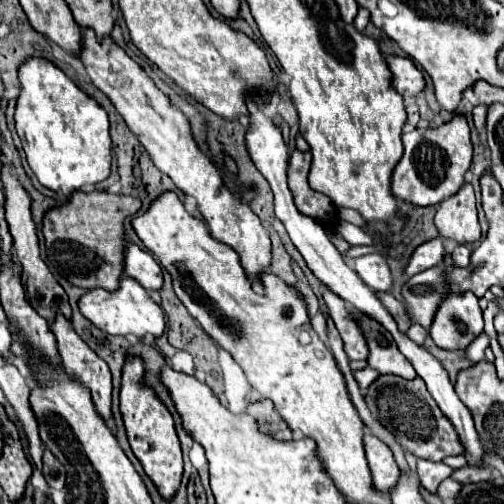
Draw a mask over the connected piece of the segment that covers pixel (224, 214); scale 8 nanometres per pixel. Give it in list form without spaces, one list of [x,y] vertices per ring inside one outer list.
[[[84,28],[78,60],[84,64],[92,84],[112,100],[128,128],[138,136],[142,146],[152,156],[152,162],[158,166],[158,170],[168,174],[184,194],[192,196],[198,202],[198,210],[204,216],[210,236],[236,250],[248,278],[254,284],[254,290],[260,294],[262,284],[258,282],[258,274],[264,272],[264,268],[270,264],[268,230],[262,226],[260,218],[250,210],[250,206],[242,204],[224,186],[216,164],[204,152],[200,152],[192,136],[188,118],[178,108],[170,106],[166,94],[156,88],[148,74],[114,42],[112,36],[96,38],[92,30]]]

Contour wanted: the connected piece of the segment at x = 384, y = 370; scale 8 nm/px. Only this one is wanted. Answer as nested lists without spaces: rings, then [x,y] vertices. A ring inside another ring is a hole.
[[[360,316],[360,326],[370,346],[370,358],[368,358],[370,368],[378,370],[380,374],[402,376],[406,380],[416,378],[416,372],[410,366],[410,362],[402,358],[400,350],[394,346],[394,340],[390,338],[390,334],[386,334],[386,330],[382,330],[382,326],[378,326],[378,322],[374,322],[372,318]]]

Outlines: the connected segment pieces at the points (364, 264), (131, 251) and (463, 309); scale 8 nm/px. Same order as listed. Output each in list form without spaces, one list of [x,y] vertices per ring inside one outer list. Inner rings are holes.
[[[380,254],[360,256],[354,260],[354,270],[374,292],[392,290],[392,274],[384,256]]]
[[[128,244],[126,248],[126,270],[124,274],[128,278],[134,278],[138,280],[144,288],[148,290],[160,290],[162,284],[164,284],[164,278],[162,278],[162,266],[154,260],[152,254],[140,250],[138,246],[134,244]]]
[[[474,294],[446,298],[430,326],[434,344],[442,350],[466,350],[484,330],[482,310]]]

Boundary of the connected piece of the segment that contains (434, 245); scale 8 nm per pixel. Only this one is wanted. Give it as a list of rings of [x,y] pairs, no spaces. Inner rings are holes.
[[[434,238],[430,242],[424,242],[422,246],[418,246],[410,258],[410,264],[406,266],[406,274],[414,276],[420,274],[428,268],[438,266],[444,260],[446,254],[446,244],[442,238]]]

